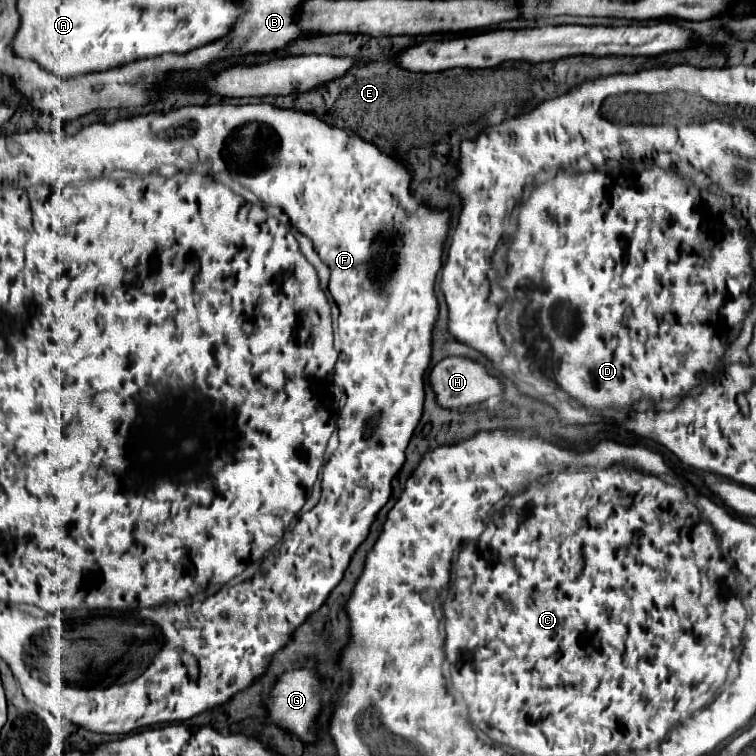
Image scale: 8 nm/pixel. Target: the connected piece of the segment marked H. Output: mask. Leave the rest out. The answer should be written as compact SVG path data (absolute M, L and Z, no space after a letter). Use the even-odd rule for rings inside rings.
M444 358L428 374L428 382L436 394L436 404L448 410L462 410L480 404L492 396L502 396L502 384L498 378L490 376L486 368L468 358Z

